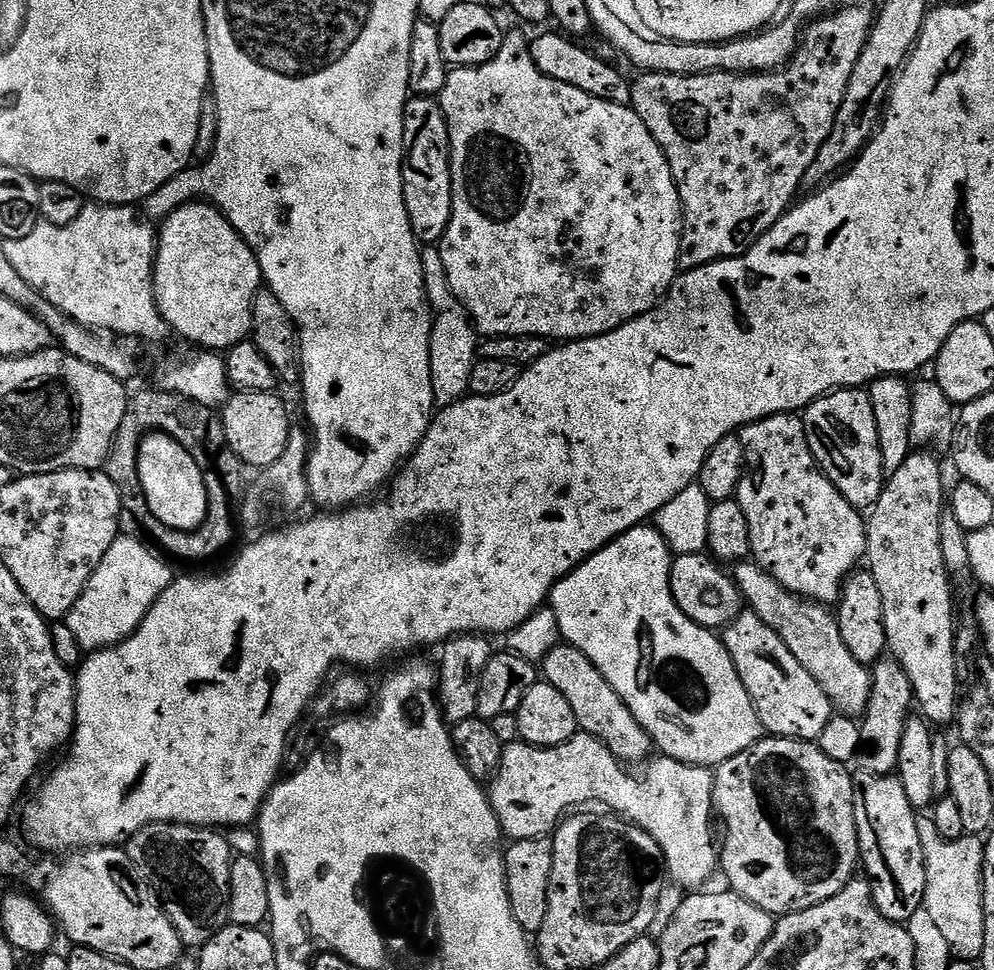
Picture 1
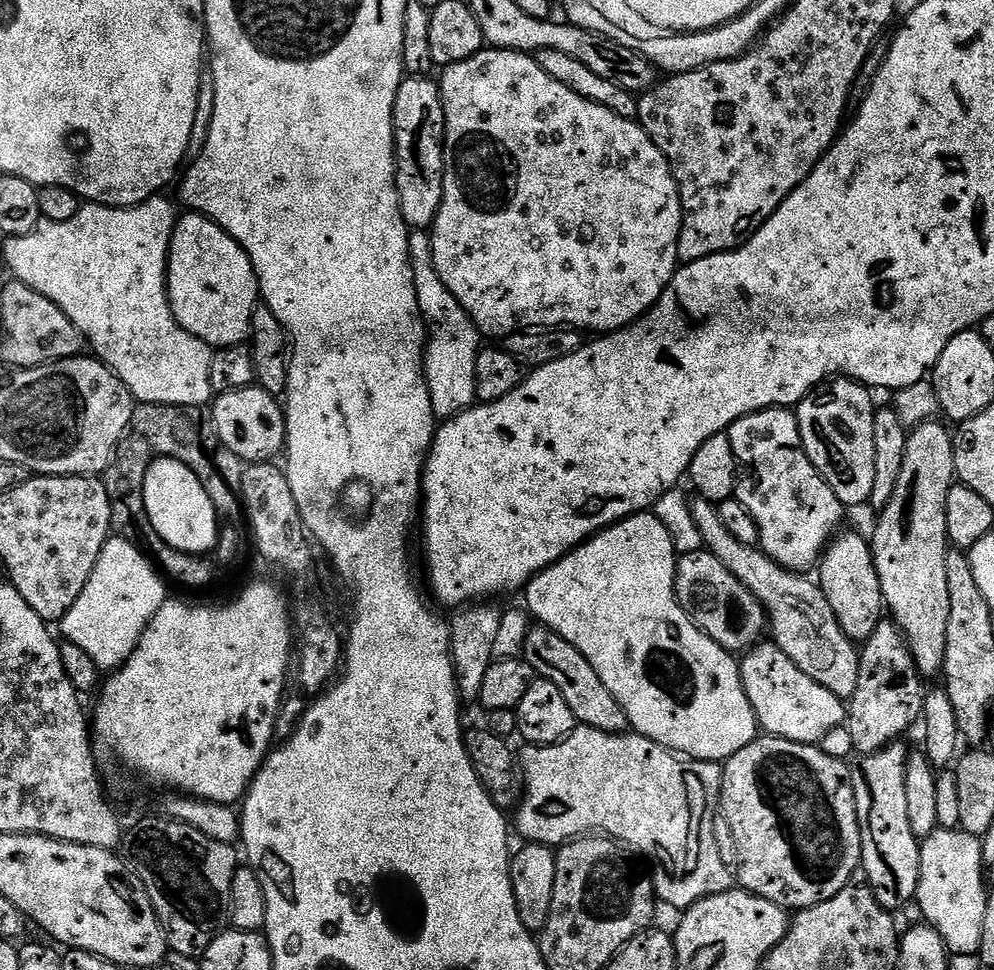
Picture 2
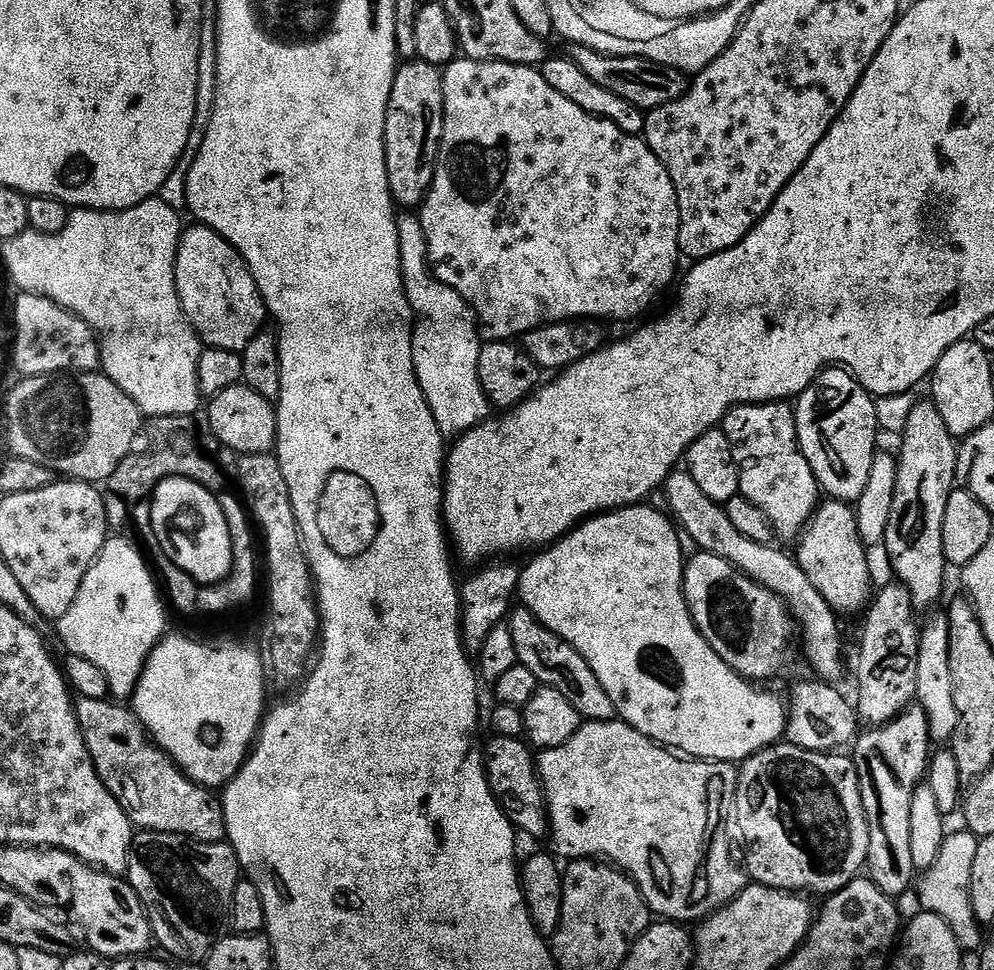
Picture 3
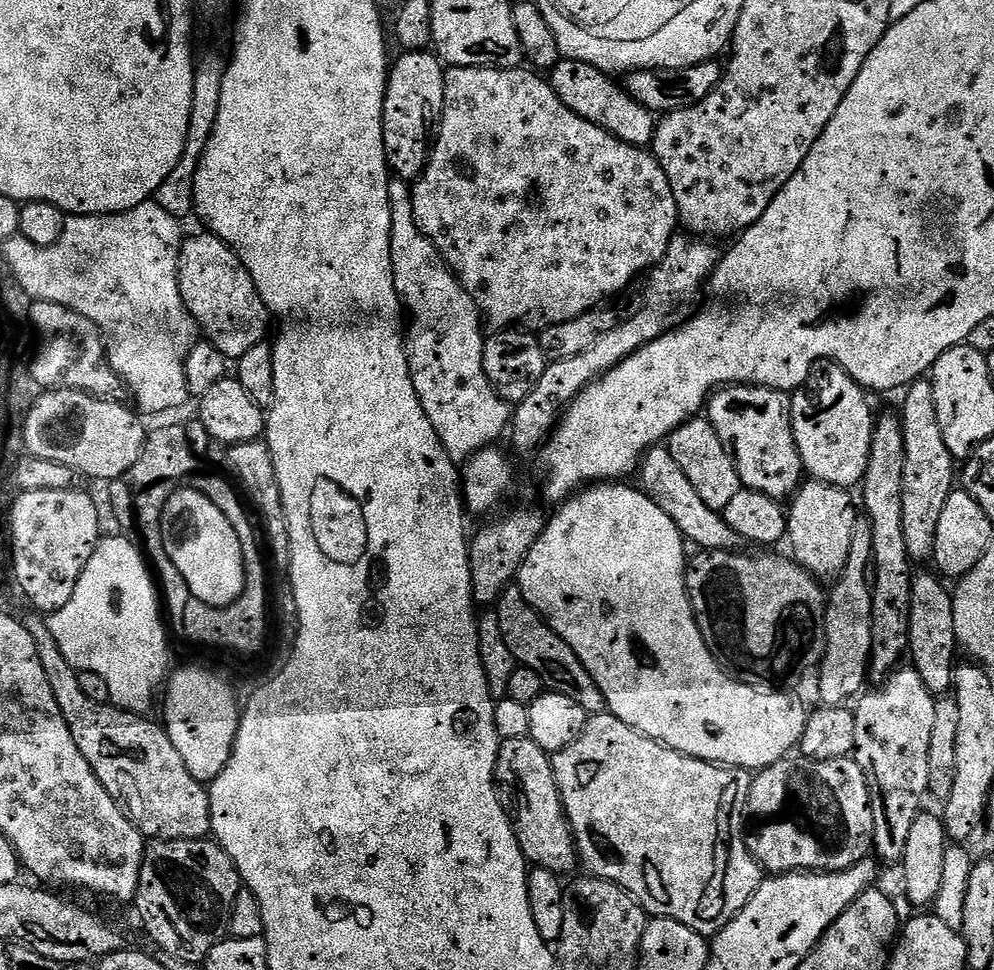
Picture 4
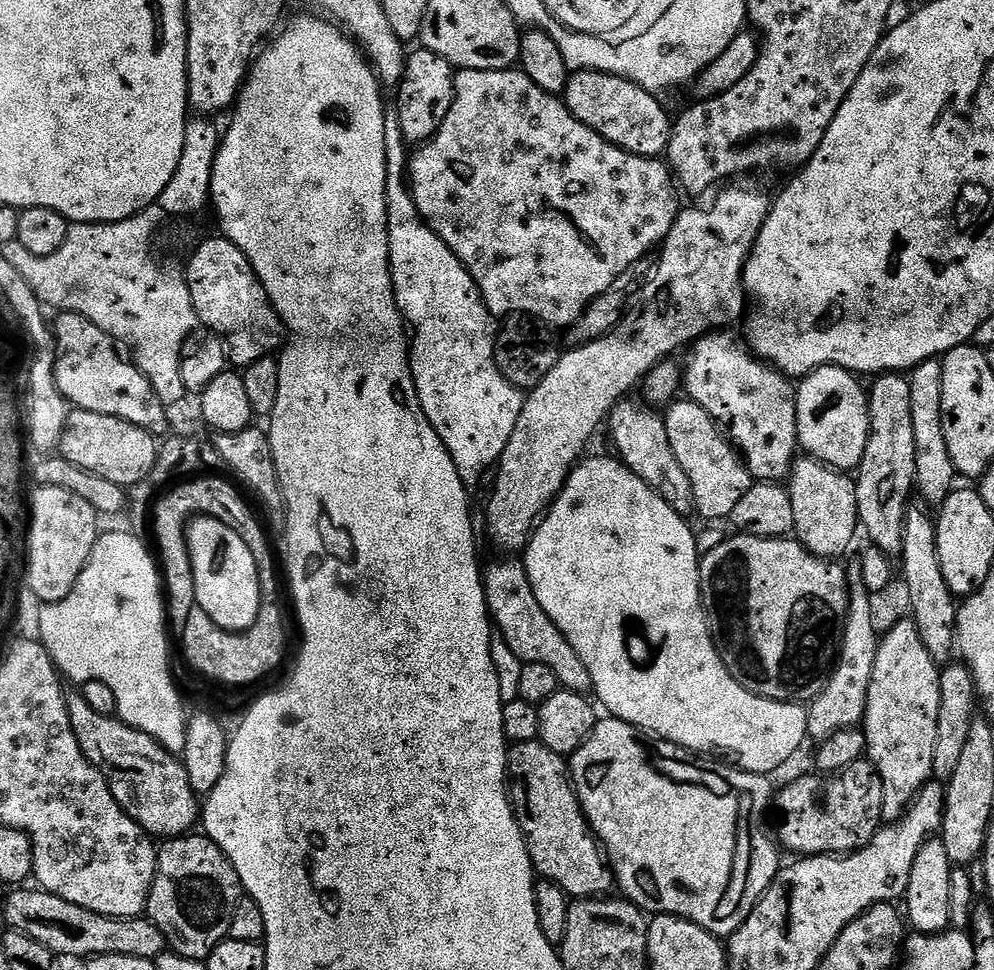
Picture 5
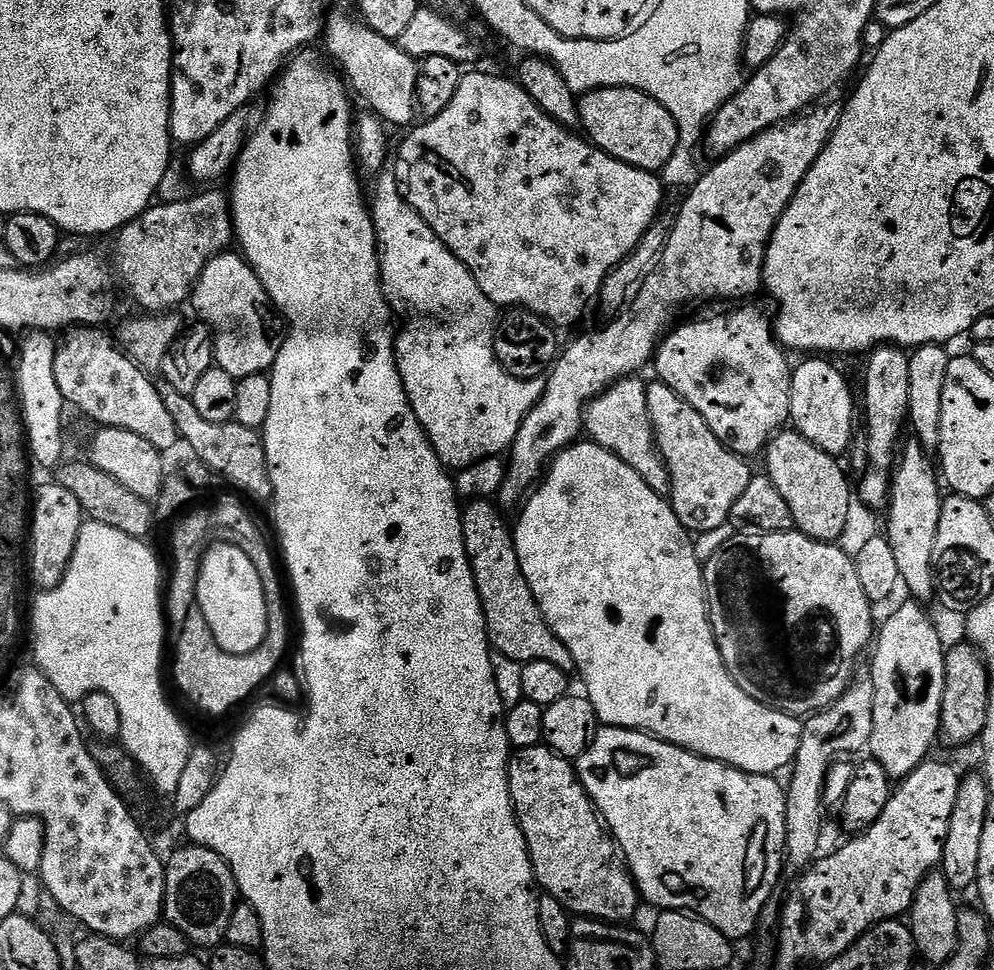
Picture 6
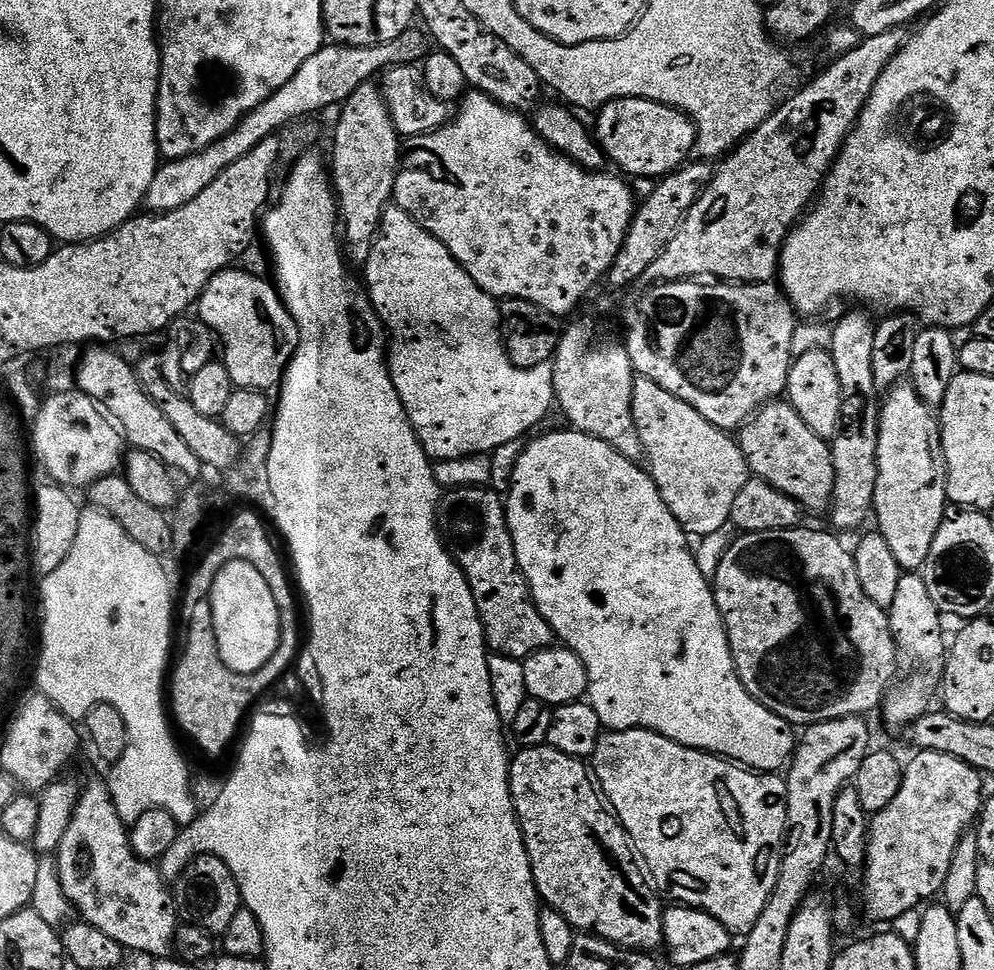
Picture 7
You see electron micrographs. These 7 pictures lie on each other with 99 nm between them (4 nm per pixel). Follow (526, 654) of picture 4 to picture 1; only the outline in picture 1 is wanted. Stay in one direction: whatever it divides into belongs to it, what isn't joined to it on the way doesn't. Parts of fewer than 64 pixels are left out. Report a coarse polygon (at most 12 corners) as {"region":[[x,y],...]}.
{"region":[[561,642],[542,676],[577,729],[625,765],[653,755],[650,734],[586,654]]}

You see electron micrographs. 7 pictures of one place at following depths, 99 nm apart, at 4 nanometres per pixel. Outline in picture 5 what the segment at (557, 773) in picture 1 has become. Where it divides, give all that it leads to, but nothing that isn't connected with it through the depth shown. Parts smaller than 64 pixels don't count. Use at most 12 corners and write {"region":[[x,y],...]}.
{"region":[[597,719],[572,785],[621,893],[721,938],[782,867],[769,777]]}

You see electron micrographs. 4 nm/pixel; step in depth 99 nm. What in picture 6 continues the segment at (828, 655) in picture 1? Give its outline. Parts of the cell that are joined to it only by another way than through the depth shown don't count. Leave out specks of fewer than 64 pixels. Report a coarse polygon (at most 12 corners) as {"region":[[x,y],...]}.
{"region":[[618,381],[588,405],[591,443],[622,458],[667,497],[648,384]]}

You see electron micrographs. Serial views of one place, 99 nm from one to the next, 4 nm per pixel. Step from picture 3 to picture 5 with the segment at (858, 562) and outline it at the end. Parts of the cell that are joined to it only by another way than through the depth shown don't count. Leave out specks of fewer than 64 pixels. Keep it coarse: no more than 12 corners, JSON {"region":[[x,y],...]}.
{"region":[[793,463],[795,539],[829,562],[860,528],[855,479]]}

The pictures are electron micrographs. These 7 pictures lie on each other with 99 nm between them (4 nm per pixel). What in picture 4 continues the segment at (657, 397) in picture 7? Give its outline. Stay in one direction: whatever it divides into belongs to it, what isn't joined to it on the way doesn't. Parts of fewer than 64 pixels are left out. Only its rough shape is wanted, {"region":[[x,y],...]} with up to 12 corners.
{"region":[[707,418],[686,421],[666,447],[710,510],[742,485]]}

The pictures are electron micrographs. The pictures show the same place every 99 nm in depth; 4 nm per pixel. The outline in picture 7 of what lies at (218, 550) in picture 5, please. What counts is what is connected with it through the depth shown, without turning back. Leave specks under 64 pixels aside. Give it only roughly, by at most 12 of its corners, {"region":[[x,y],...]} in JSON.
{"region":[[249,560],[218,570],[218,650],[240,675],[280,645],[280,607]]}

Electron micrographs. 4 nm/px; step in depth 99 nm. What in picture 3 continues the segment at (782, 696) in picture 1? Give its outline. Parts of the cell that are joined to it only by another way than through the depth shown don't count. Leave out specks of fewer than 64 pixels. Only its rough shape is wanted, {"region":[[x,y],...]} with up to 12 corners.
{"region":[[811,678],[792,692],[787,743],[840,750],[858,735],[851,699]]}

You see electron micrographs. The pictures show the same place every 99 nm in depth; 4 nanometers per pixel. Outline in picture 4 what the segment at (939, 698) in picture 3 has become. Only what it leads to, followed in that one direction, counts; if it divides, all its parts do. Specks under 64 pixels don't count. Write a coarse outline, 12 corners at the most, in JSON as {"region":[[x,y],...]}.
{"region":[[912,577],[908,651],[939,698],[958,667],[952,592]]}

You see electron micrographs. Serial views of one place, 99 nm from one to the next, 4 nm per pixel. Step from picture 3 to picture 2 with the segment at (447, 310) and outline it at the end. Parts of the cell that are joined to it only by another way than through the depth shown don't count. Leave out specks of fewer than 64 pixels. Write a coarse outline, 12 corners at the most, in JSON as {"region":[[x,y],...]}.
{"region":[[409,235],[426,325],[424,377],[437,421],[477,403],[482,337]]}

